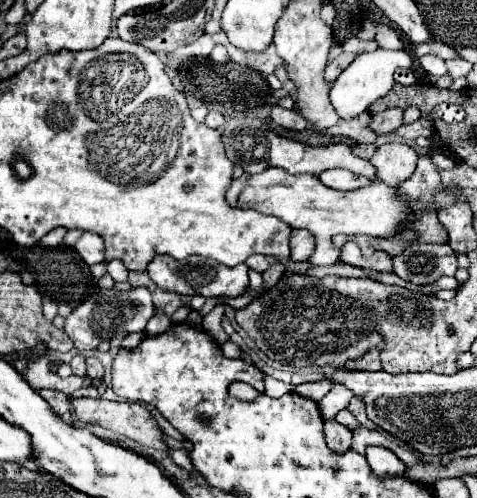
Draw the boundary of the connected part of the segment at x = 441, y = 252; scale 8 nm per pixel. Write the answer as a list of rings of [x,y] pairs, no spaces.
[[[414,244],[392,258],[394,272],[414,284],[432,284],[458,270],[456,254],[448,244]]]

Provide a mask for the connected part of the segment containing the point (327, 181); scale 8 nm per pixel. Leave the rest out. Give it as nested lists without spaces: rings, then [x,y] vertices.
[[[326,170],[318,178],[320,178],[320,182],[324,186],[334,188],[334,190],[342,190],[342,192],[358,190],[358,188],[364,188],[364,186],[370,186],[372,184],[372,180],[362,178],[362,176],[356,176],[356,174],[348,172],[348,170]]]

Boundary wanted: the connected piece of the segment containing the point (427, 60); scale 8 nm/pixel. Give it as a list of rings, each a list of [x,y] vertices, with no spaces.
[[[422,56],[422,58],[420,58],[420,66],[422,66],[428,74],[432,74],[432,76],[444,76],[444,74],[448,74],[444,60],[440,60],[440,58],[436,58],[436,56]]]

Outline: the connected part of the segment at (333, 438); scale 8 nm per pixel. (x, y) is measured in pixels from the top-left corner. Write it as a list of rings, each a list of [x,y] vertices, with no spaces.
[[[324,420],[324,438],[332,452],[344,454],[350,448],[352,432],[346,426],[338,424],[336,420]]]

